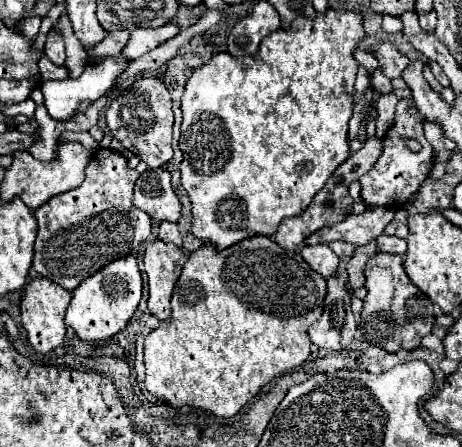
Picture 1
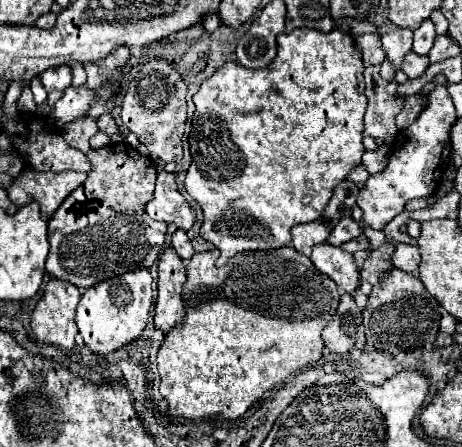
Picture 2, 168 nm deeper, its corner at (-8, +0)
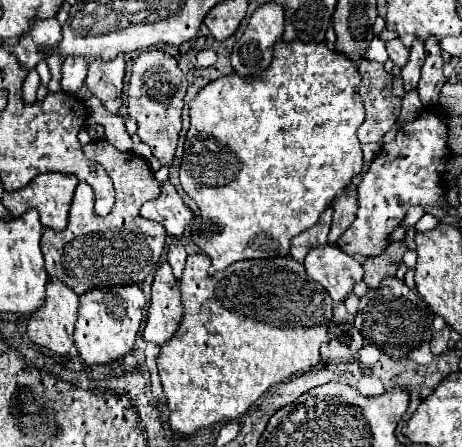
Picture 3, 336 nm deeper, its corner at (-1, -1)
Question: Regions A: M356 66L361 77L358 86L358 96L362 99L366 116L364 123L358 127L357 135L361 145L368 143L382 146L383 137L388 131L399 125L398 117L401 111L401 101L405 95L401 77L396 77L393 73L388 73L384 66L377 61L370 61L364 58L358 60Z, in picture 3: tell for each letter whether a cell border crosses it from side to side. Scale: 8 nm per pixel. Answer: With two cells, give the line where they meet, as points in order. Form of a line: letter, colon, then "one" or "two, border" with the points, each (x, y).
A: one

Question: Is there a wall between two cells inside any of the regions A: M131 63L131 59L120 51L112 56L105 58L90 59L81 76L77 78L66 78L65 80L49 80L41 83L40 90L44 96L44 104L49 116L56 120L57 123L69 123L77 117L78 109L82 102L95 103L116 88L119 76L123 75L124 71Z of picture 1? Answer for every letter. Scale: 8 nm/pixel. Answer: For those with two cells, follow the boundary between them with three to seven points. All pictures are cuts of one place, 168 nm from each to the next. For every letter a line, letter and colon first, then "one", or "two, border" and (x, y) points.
A: one

